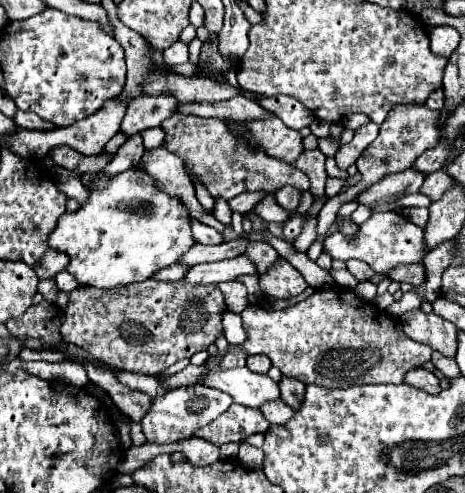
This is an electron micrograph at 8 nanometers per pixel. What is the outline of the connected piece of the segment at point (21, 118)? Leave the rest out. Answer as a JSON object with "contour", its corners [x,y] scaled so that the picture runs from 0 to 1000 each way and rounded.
{"contour":[[[34,223],[30,247],[34,247],[34,256],[60,260],[60,264],[112,264],[112,260],[120,260],[120,256],[108,252],[108,247],[90,247],[90,239],[82,239],[77,231],[47,227],[47,223]]]}

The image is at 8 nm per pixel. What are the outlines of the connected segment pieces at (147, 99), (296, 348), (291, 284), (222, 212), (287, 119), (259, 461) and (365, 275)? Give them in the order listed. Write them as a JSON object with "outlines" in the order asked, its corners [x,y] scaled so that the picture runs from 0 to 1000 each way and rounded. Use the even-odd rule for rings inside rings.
{"outlines":[[[[357,191],[297,195],[280,207],[275,227],[262,243],[258,268],[271,268],[275,276],[284,276],[284,272],[297,272],[314,260],[344,256],[348,243],[357,243],[378,223],[383,223],[383,199],[378,195],[357,195]]],[[[680,588],[667,604],[632,617],[628,625],[615,625],[615,629],[568,629],[551,617],[533,621],[520,637],[520,665],[525,673],[533,677],[533,686],[520,694],[520,698],[490,698],[486,714],[499,714],[499,710],[516,710],[516,714],[529,714],[529,718],[568,718],[585,730],[585,738],[594,746],[602,746],[602,755],[619,767],[632,767],[632,771],[645,771],[649,779],[680,779],[680,783],[692,783],[692,787],[753,787],[753,783],[774,783],[774,779],[865,779],[869,775],[869,763],[882,755],[882,751],[895,751],[895,746],[908,746],[916,734],[925,734],[929,726],[929,706],[916,702],[916,698],[903,698],[903,694],[890,694],[886,686],[877,686],[865,669],[865,657],[860,649],[852,645],[839,645],[826,629],[809,629],[804,621],[796,617],[748,617],[735,596],[727,588]]],[[[594,527],[581,548],[557,560],[557,568],[566,598],[589,609],[637,604],[662,584],[649,556],[615,527]]],[[[465,404],[460,414],[460,440],[473,448],[484,465],[492,465],[499,460],[497,456],[497,438],[499,428],[495,426],[488,408],[480,404]]],[[[559,195],[555,207],[563,207],[563,215],[572,215],[572,223],[589,223],[589,231],[628,260],[645,260],[671,247],[671,231],[667,223],[658,223],[637,199],[624,195],[598,195],[598,199],[572,199]]],[[[533,901],[516,905],[512,929],[533,949],[563,949],[563,941],[568,941],[568,917],[559,909],[546,909],[546,905],[533,905]]],[[[748,527],[744,544],[768,566],[770,572],[800,568],[806,552],[778,527]]]]}

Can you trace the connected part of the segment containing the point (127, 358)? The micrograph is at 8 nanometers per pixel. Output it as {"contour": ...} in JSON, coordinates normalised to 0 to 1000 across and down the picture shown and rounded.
{"contour":[[[310,568],[288,580],[215,588],[168,580],[138,629],[133,686],[202,718],[228,742],[292,759],[344,759],[374,734],[443,710],[477,677],[473,637],[486,629],[477,592],[452,580]]]}

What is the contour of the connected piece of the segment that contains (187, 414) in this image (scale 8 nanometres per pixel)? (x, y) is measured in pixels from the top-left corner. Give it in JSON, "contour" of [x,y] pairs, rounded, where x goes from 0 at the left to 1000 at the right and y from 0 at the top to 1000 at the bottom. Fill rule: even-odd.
{"contour":[[[439,779],[374,787],[327,811],[331,815],[323,819],[323,832],[305,844],[301,864],[314,884],[314,897],[331,897],[331,901],[374,901],[374,897],[413,888],[422,872],[447,864],[460,848],[469,848],[499,819],[499,807],[486,803],[477,791],[460,791]]]}

